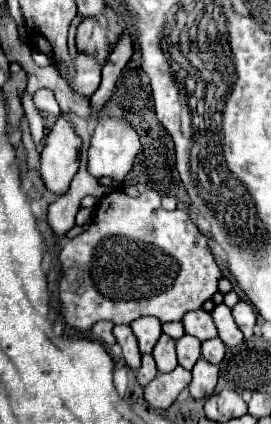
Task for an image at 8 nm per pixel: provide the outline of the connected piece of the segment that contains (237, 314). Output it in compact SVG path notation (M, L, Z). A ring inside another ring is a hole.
M237 302L233 306L233 318L239 326L239 330L245 334L245 338L253 336L253 326L255 326L255 310L249 302Z

